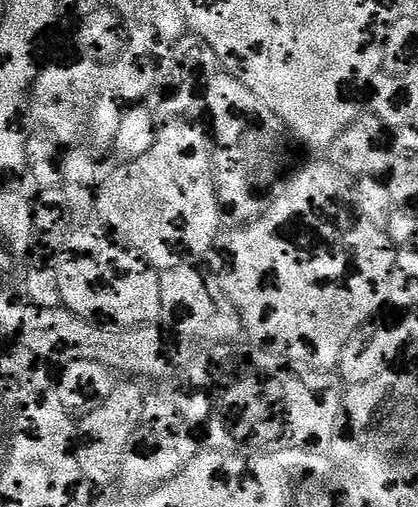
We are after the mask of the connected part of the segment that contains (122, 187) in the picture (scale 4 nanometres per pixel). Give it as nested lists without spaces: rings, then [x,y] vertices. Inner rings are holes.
[[[183,117],[163,123],[157,129],[156,142],[150,144],[150,152],[146,152],[146,156],[138,156],[120,164],[117,170],[110,171],[105,178],[103,175],[95,189],[95,217],[100,217],[105,222],[103,225],[117,239],[127,243],[157,272],[179,266],[185,260],[200,260],[196,258],[214,250],[222,234],[222,207],[220,197],[216,195],[216,171],[212,168],[210,134],[203,125],[200,127],[198,123],[188,121],[192,120]]]

